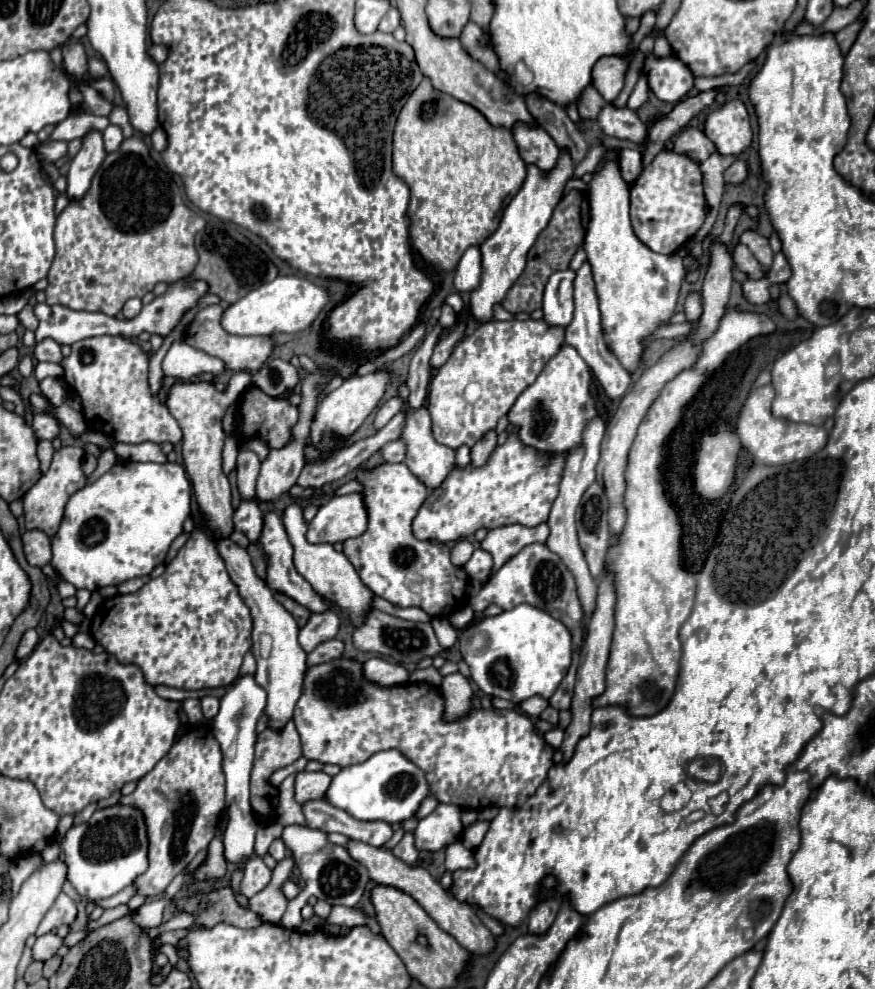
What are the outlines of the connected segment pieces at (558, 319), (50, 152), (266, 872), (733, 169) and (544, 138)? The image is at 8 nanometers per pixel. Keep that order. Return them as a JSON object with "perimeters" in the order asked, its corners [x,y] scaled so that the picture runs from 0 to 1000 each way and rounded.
{"perimeters":[[[[645,273],[645,275],[633,275],[622,291],[622,326],[626,330],[642,330],[649,332],[654,326],[654,313],[656,313],[656,303],[654,303],[654,285],[656,285],[656,275]]],[[[57,144],[53,148],[41,148],[41,156],[43,160],[55,166],[55,164],[64,164],[66,160],[73,160],[78,156],[78,144]]],[[[288,868],[286,872],[281,872],[279,876],[279,888],[274,894],[274,904],[279,904],[281,908],[290,906],[293,902],[297,902],[299,898],[306,896],[311,886],[311,880],[302,874],[299,868]]],[[[843,160],[843,162],[827,174],[827,182],[834,184],[834,186],[846,186],[846,184],[850,184],[850,180],[853,180],[853,164]]],[[[590,125],[585,129],[585,135],[592,146],[594,158],[601,166],[610,166],[619,174],[629,174],[635,168],[640,160],[640,150],[619,129],[606,129],[601,125]]]]}

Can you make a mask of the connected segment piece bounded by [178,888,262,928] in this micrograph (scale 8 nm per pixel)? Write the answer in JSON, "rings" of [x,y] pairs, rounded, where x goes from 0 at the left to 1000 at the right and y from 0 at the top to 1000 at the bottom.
{"rings":[[[263,898],[245,900],[238,906],[208,910],[208,912],[203,912],[203,916],[210,922],[224,922],[226,924],[224,934],[231,938],[242,938],[254,932],[274,936],[274,938],[293,938],[299,932],[299,930],[295,930],[295,926],[288,920],[283,920],[270,912]]]}

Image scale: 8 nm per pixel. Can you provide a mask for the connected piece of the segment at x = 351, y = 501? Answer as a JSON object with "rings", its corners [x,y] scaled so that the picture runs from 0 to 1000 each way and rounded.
{"rings":[[[411,497],[382,502],[368,510],[352,528],[352,548],[354,550],[384,550],[398,544],[407,544],[418,538],[421,516]]]}

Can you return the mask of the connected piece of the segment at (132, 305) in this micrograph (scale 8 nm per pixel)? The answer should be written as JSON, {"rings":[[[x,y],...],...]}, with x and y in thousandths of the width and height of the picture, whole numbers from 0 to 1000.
{"rings":[[[151,301],[151,303],[146,303],[146,305],[142,307],[139,317],[142,317],[144,322],[155,322],[155,320],[160,317],[160,313],[162,313],[162,305],[160,305],[158,301]]]}

